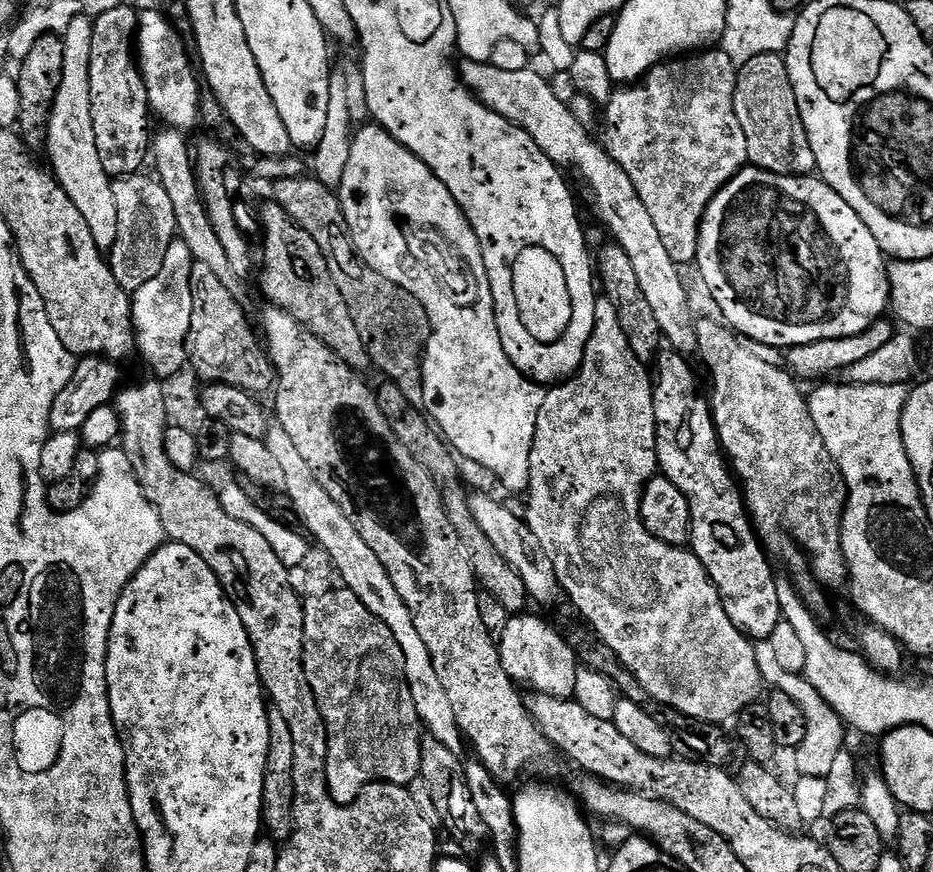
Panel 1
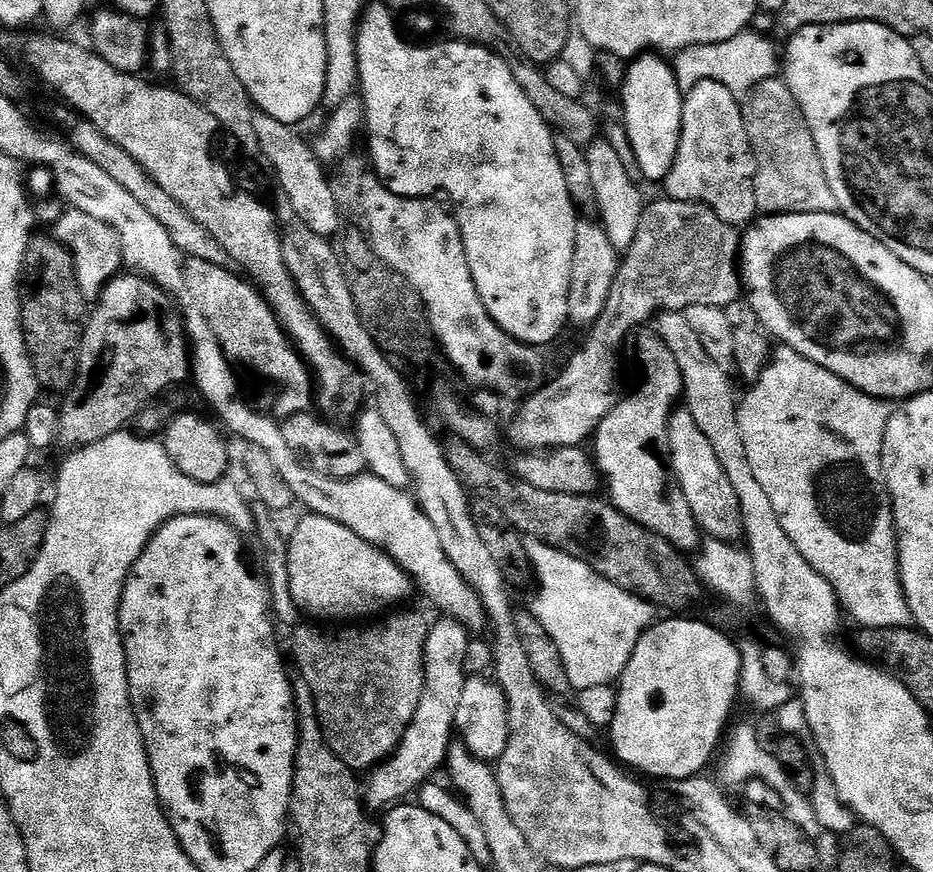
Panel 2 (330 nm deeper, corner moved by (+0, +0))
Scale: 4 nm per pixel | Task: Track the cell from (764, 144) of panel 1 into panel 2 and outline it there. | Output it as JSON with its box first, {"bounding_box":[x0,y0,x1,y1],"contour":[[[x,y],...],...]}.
{"bounding_box":[742,79,836,216],"contour":[[[783,79],[767,80],[753,88],[742,107],[748,137],[756,153],[754,198],[757,209],[769,216],[836,212],[834,190],[830,190],[830,182],[826,182],[826,170],[822,170],[814,134],[810,134],[802,110]]]}

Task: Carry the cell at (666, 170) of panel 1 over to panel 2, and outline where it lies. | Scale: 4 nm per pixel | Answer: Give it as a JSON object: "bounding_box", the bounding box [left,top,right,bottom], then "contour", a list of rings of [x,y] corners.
{"bounding_box":[662,80,757,226],"contour":[[[707,80],[687,89],[682,110],[680,145],[672,173],[662,181],[667,199],[691,204],[705,204],[722,222],[748,226],[757,215],[754,198],[756,153],[746,130],[741,101],[722,86]]]}

